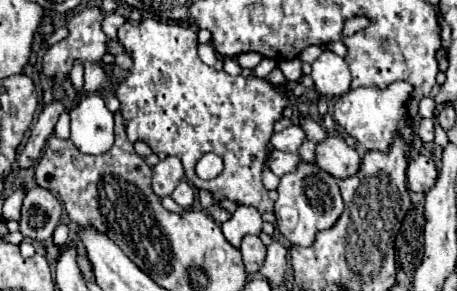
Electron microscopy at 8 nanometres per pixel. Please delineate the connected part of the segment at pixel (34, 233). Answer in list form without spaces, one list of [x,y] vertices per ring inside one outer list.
[[[46,188],[28,190],[20,216],[20,232],[34,242],[44,242],[52,238],[54,228],[62,216],[62,204]]]

